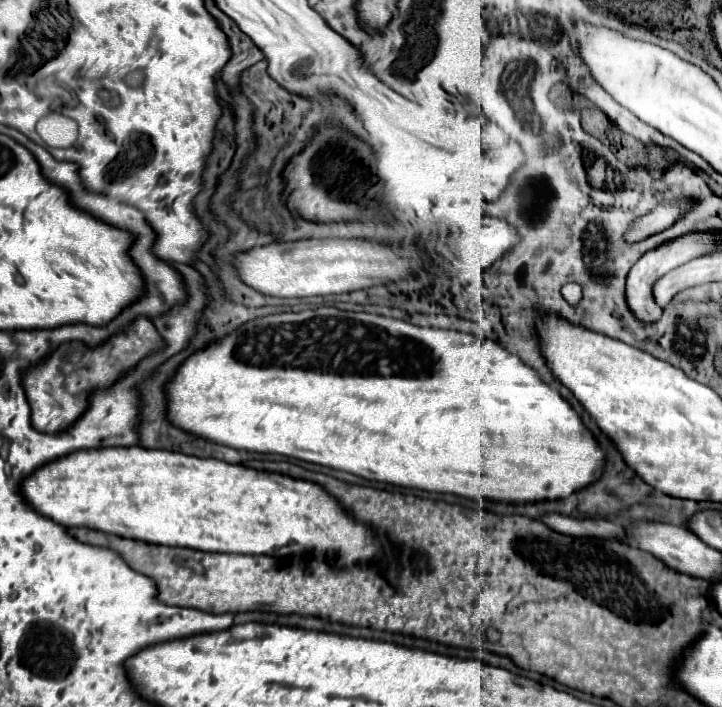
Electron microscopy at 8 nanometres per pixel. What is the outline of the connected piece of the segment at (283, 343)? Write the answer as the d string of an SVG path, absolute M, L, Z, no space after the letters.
M322 306L304 312L284 312L272 314L260 320L252 320L238 328L224 340L210 344L206 350L192 354L176 372L174 380L168 384L168 420L182 428L184 432L202 436L210 442L224 444L236 450L268 452L280 454L296 460L314 462L320 466L330 466L344 470L366 480L388 482L404 488L418 488L426 492L456 494L472 500L492 500L504 504L532 504L542 500L568 498L572 492L580 492L602 478L606 452L594 438L594 434L584 426L576 410L560 396L556 388L542 382L536 370L526 366L518 356L510 354L498 342L476 336L462 334L454 330L420 328L402 320L384 318L364 312L346 312L334 306Z

